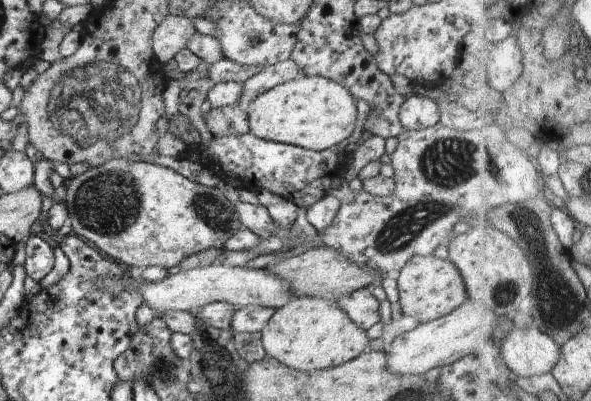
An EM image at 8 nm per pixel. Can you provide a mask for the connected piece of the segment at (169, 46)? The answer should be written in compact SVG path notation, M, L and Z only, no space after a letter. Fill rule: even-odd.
M167 16L153 33L154 55L162 64L167 63L181 49L187 48L187 43L193 35L197 35L193 17Z

